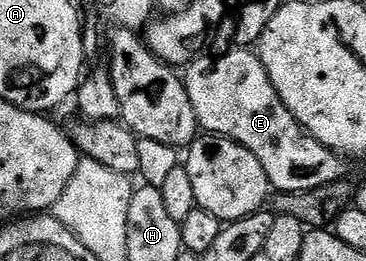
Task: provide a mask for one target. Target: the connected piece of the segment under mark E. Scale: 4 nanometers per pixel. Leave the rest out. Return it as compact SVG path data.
M244 48L218 56L200 56L186 67L185 81L200 127L208 135L228 138L253 152L276 191L288 194L321 188L346 175L344 155L325 148L285 108L258 53Z

